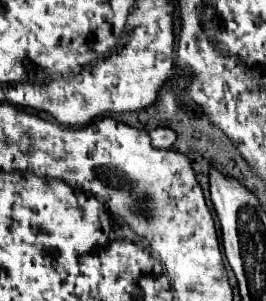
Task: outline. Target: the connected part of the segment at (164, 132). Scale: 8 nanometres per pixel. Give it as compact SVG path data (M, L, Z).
M157 127L149 135L153 139L153 145L159 147L159 149L169 149L177 139L177 133L173 129L169 129L169 127Z

